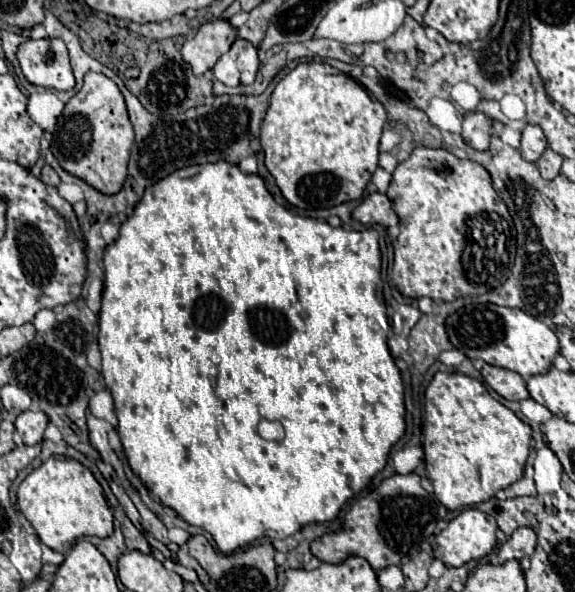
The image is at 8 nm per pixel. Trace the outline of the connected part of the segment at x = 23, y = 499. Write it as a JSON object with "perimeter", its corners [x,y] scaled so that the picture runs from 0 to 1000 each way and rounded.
{"perimeter":[[[89,770],[61,791],[33,818],[30,851],[40,872],[57,885],[71,916],[99,932],[117,932],[141,905],[183,909],[197,902],[197,861],[179,838],[176,818],[155,791],[127,774]]]}

